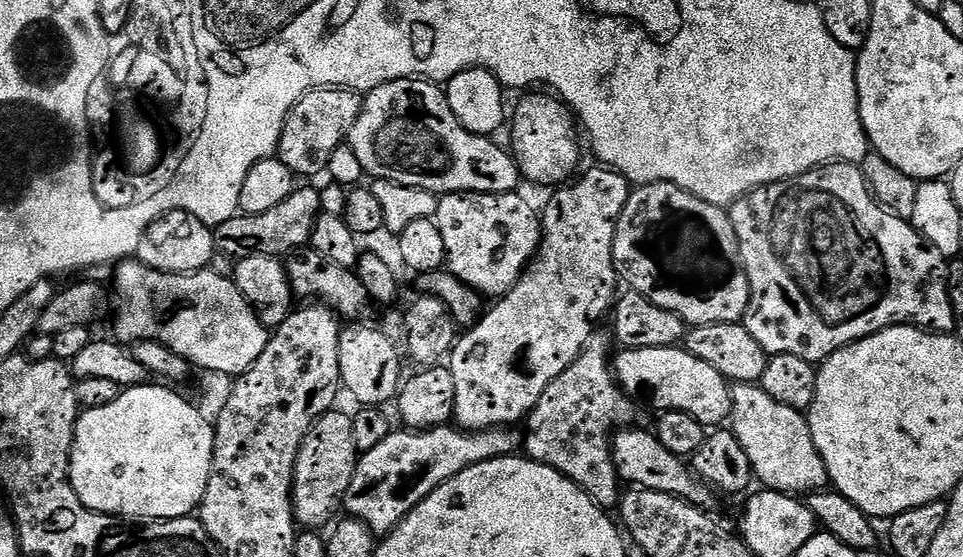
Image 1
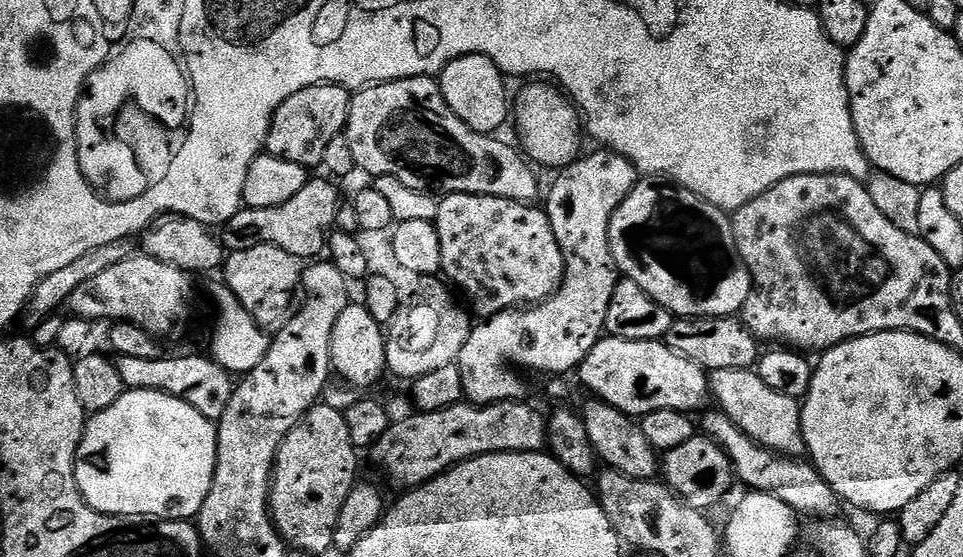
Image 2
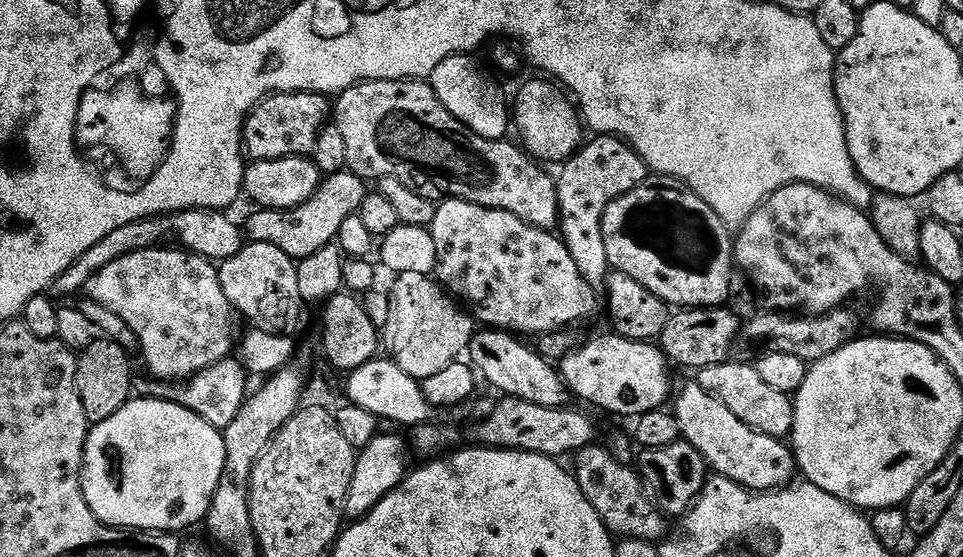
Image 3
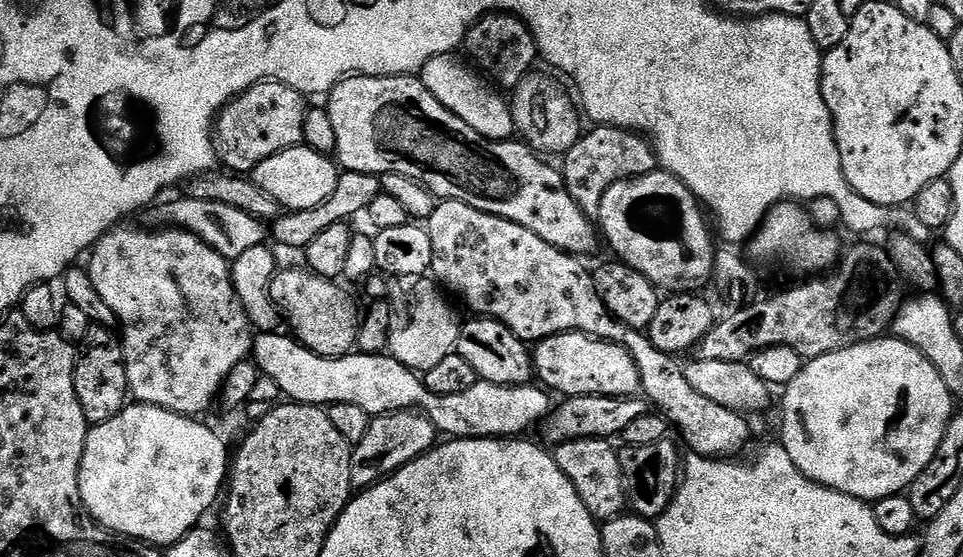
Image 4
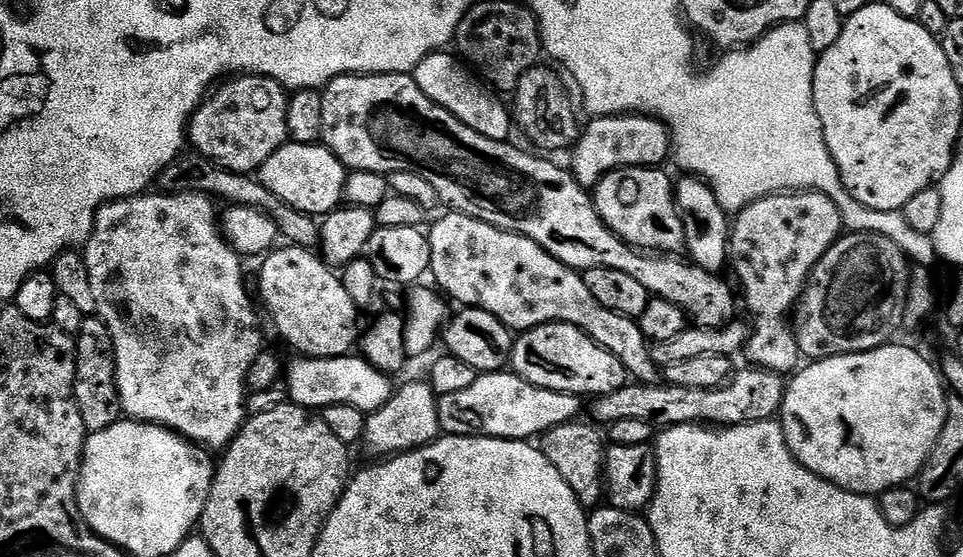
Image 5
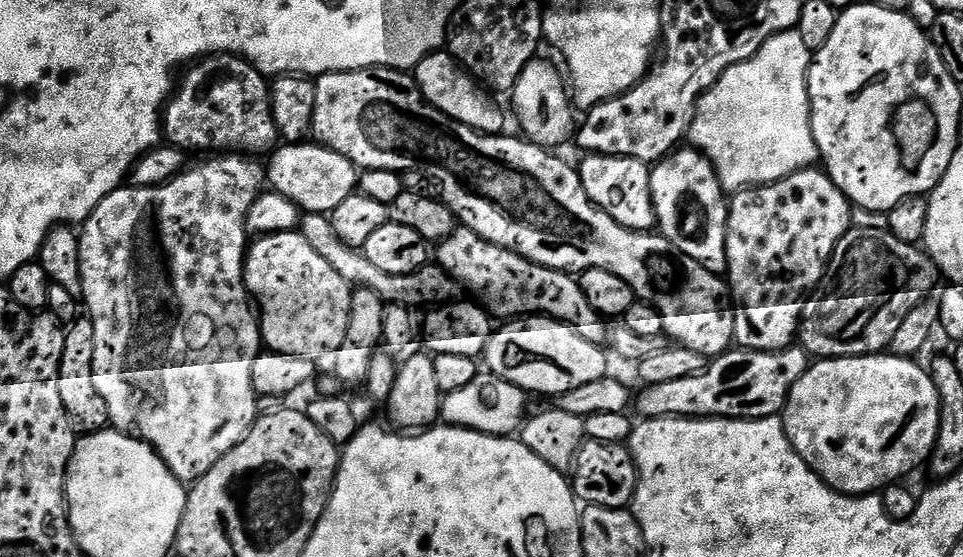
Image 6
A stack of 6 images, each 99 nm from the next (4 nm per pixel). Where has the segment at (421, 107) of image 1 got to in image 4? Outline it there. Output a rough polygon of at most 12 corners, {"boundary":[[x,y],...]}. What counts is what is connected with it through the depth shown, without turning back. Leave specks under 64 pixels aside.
{"boundary":[[415,75],[327,93],[343,171],[402,174],[577,258],[593,221],[527,144]]}

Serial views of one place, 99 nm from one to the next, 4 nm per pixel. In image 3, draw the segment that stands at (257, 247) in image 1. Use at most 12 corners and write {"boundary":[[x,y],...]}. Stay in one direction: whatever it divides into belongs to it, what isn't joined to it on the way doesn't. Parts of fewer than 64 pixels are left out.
{"boundary":[[347,170],[298,206],[253,211],[247,239],[295,262],[335,241],[369,191]]}

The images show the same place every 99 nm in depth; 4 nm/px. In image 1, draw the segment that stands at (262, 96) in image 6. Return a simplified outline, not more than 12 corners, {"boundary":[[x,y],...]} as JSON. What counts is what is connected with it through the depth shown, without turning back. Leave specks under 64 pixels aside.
{"boundary":[[314,88],[288,112],[278,158],[297,178],[325,171],[364,105]]}

